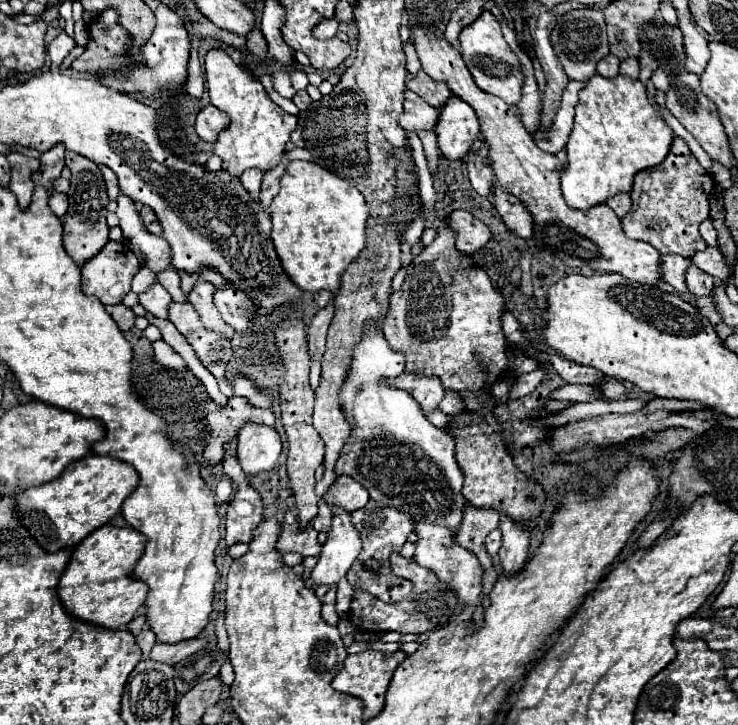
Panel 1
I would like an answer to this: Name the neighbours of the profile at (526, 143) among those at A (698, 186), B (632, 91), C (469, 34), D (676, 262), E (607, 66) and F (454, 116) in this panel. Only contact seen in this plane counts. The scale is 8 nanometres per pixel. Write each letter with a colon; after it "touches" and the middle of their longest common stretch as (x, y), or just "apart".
A: touches (638, 239)
B: touches (565, 200)
C: touches (480, 87)
D: touches (661, 268)
E: apart
F: touches (473, 110)

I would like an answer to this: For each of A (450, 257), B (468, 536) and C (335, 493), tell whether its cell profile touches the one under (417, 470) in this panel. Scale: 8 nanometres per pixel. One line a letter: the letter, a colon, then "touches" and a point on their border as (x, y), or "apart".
A: touches (393, 348)
B: touches (461, 518)
C: touches (358, 482)

